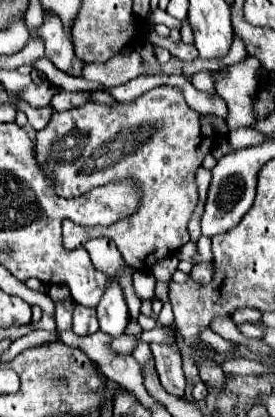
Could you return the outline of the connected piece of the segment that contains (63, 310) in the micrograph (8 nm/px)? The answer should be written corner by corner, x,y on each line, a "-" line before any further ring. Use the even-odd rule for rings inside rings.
58,301
56,303
56,331
70,329
70,313
72,313
72,301

